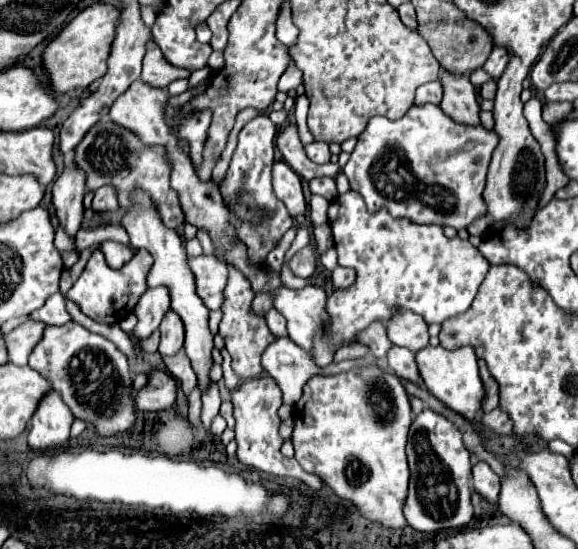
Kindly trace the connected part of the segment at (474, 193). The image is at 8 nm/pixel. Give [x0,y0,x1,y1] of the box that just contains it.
[344,103,498,229]

